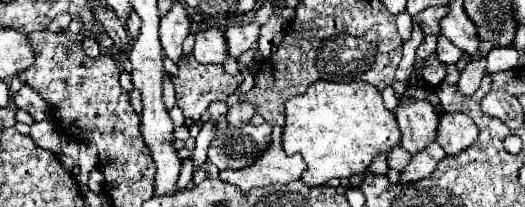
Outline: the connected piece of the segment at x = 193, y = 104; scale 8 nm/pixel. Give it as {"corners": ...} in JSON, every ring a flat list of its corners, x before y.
{"corners":[[182,54,178,60,178,74,170,76,174,88,176,88,176,104,182,110,184,118,192,118,194,122,200,120,200,116,204,114,204,110,208,108,208,104,212,100,226,100,228,94,234,92,234,88,238,86,236,78,230,76,222,64,200,64,196,62,194,54]]}

